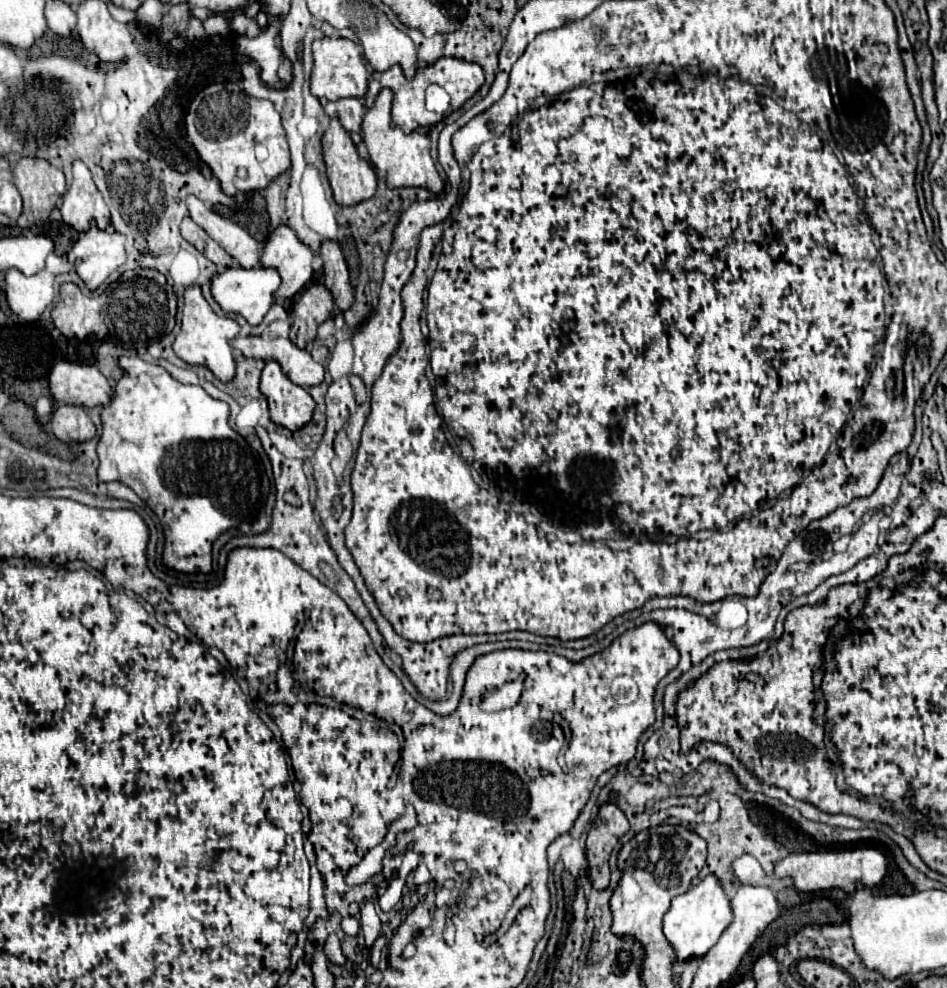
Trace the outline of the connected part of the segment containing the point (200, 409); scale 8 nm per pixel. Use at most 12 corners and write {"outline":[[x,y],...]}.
{"outline":[[121,357],[99,479],[157,515],[163,565],[269,527],[271,465],[229,405]]}

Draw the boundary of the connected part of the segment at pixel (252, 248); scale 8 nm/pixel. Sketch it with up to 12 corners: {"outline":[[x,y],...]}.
{"outline":[[187,197],[191,219],[241,267],[259,267],[261,245],[197,197]]}

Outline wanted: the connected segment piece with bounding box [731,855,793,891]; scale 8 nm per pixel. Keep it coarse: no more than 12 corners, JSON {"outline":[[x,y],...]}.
{"outline":[[741,855],[731,871],[741,885],[781,889],[793,885],[789,877],[765,875],[757,859]]}

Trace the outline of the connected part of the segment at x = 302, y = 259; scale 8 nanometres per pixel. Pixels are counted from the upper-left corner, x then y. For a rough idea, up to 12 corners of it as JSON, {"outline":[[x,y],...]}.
{"outline":[[283,225],[267,237],[261,267],[277,269],[277,299],[311,281],[311,249]]}

